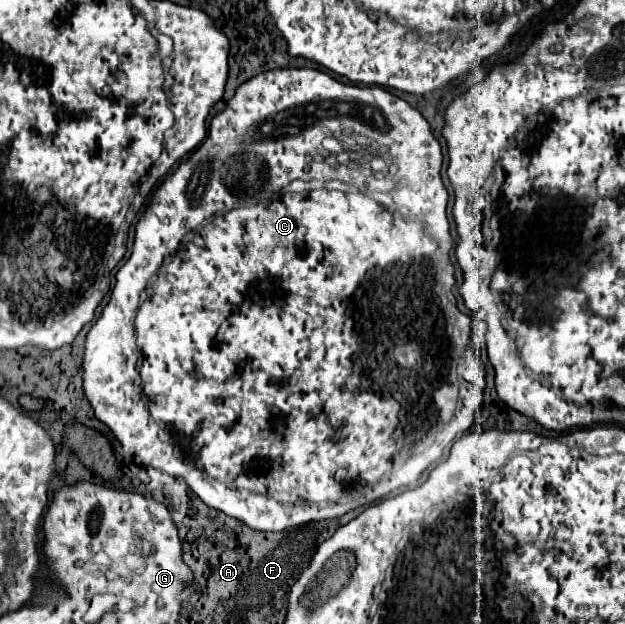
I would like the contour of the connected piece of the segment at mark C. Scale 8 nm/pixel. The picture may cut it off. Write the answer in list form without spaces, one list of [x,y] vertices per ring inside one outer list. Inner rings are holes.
[[[273,69],[245,81],[233,99],[227,101],[225,109],[211,119],[205,141],[153,193],[149,207],[135,226],[131,257],[115,273],[111,299],[85,339],[83,389],[97,419],[119,439],[125,462],[135,461],[136,465],[183,477],[205,505],[237,517],[257,531],[283,531],[313,519],[339,517],[357,507],[367,509],[383,499],[397,497],[397,487],[401,491],[401,485],[415,485],[419,475],[433,461],[441,459],[441,453],[433,453],[433,449],[449,443],[455,435],[451,429],[447,431],[451,425],[441,425],[441,411],[433,401],[433,391],[449,383],[447,375],[451,369],[447,319],[435,291],[437,279],[431,261],[439,249],[441,257],[445,257],[453,247],[445,215],[449,195],[439,175],[441,163],[441,145],[423,115],[381,87],[345,85],[319,69]],[[339,134],[354,134],[354,150],[356,153],[361,150],[361,159],[351,160],[347,165],[316,162],[314,155],[323,151],[334,155],[344,151],[337,138]],[[197,235],[201,241],[185,245],[193,243]]]

